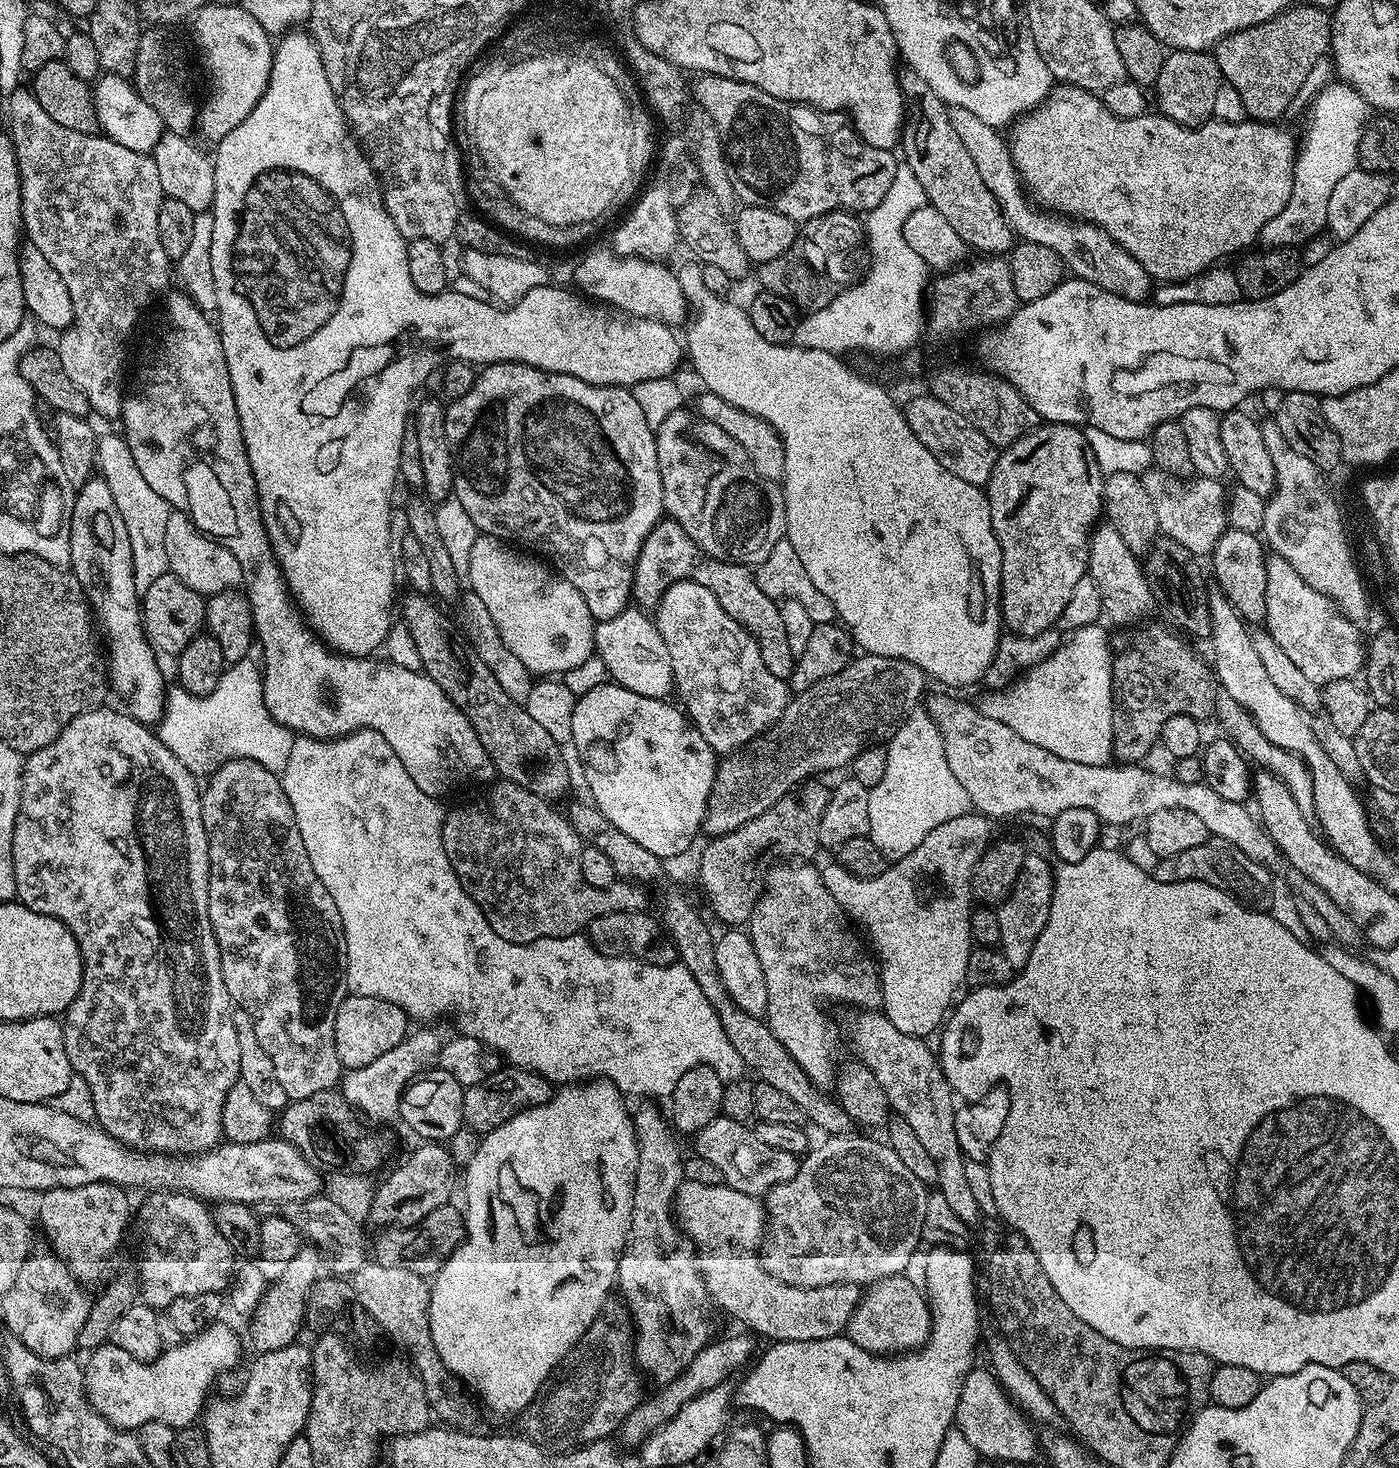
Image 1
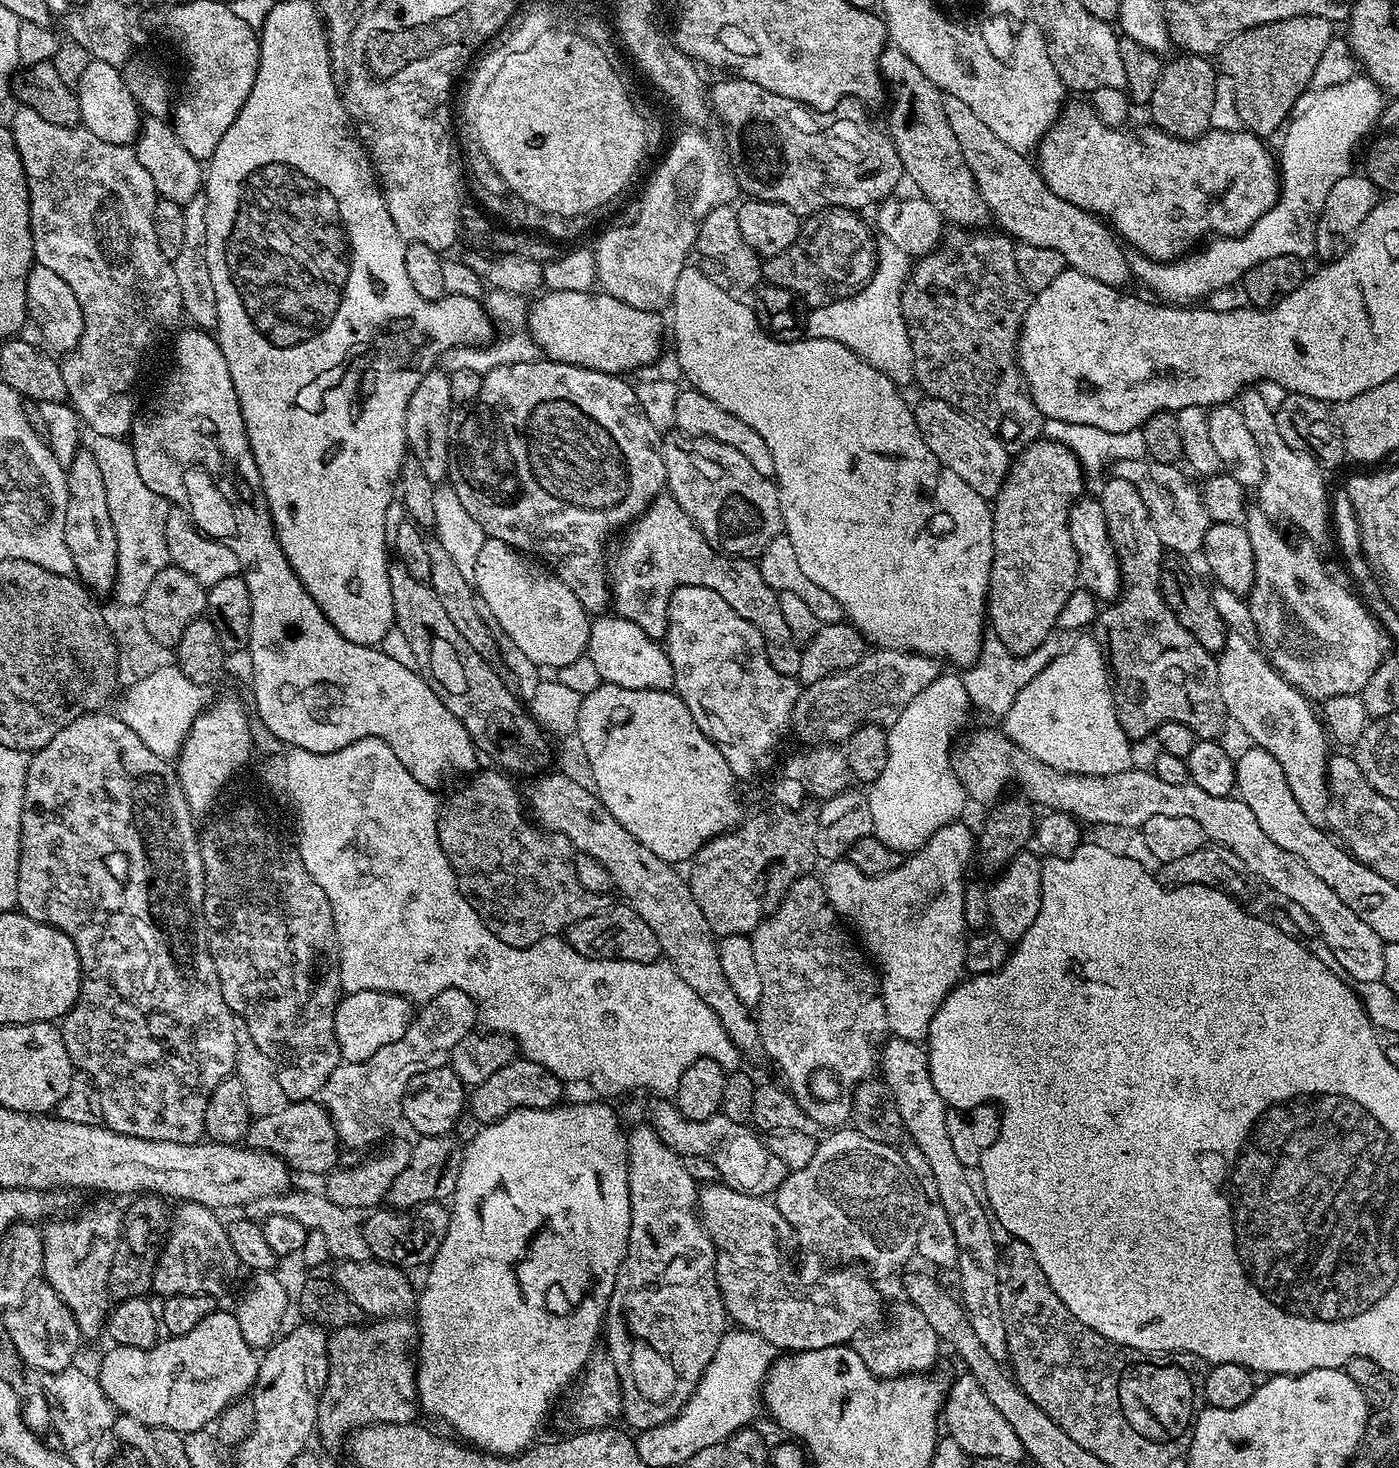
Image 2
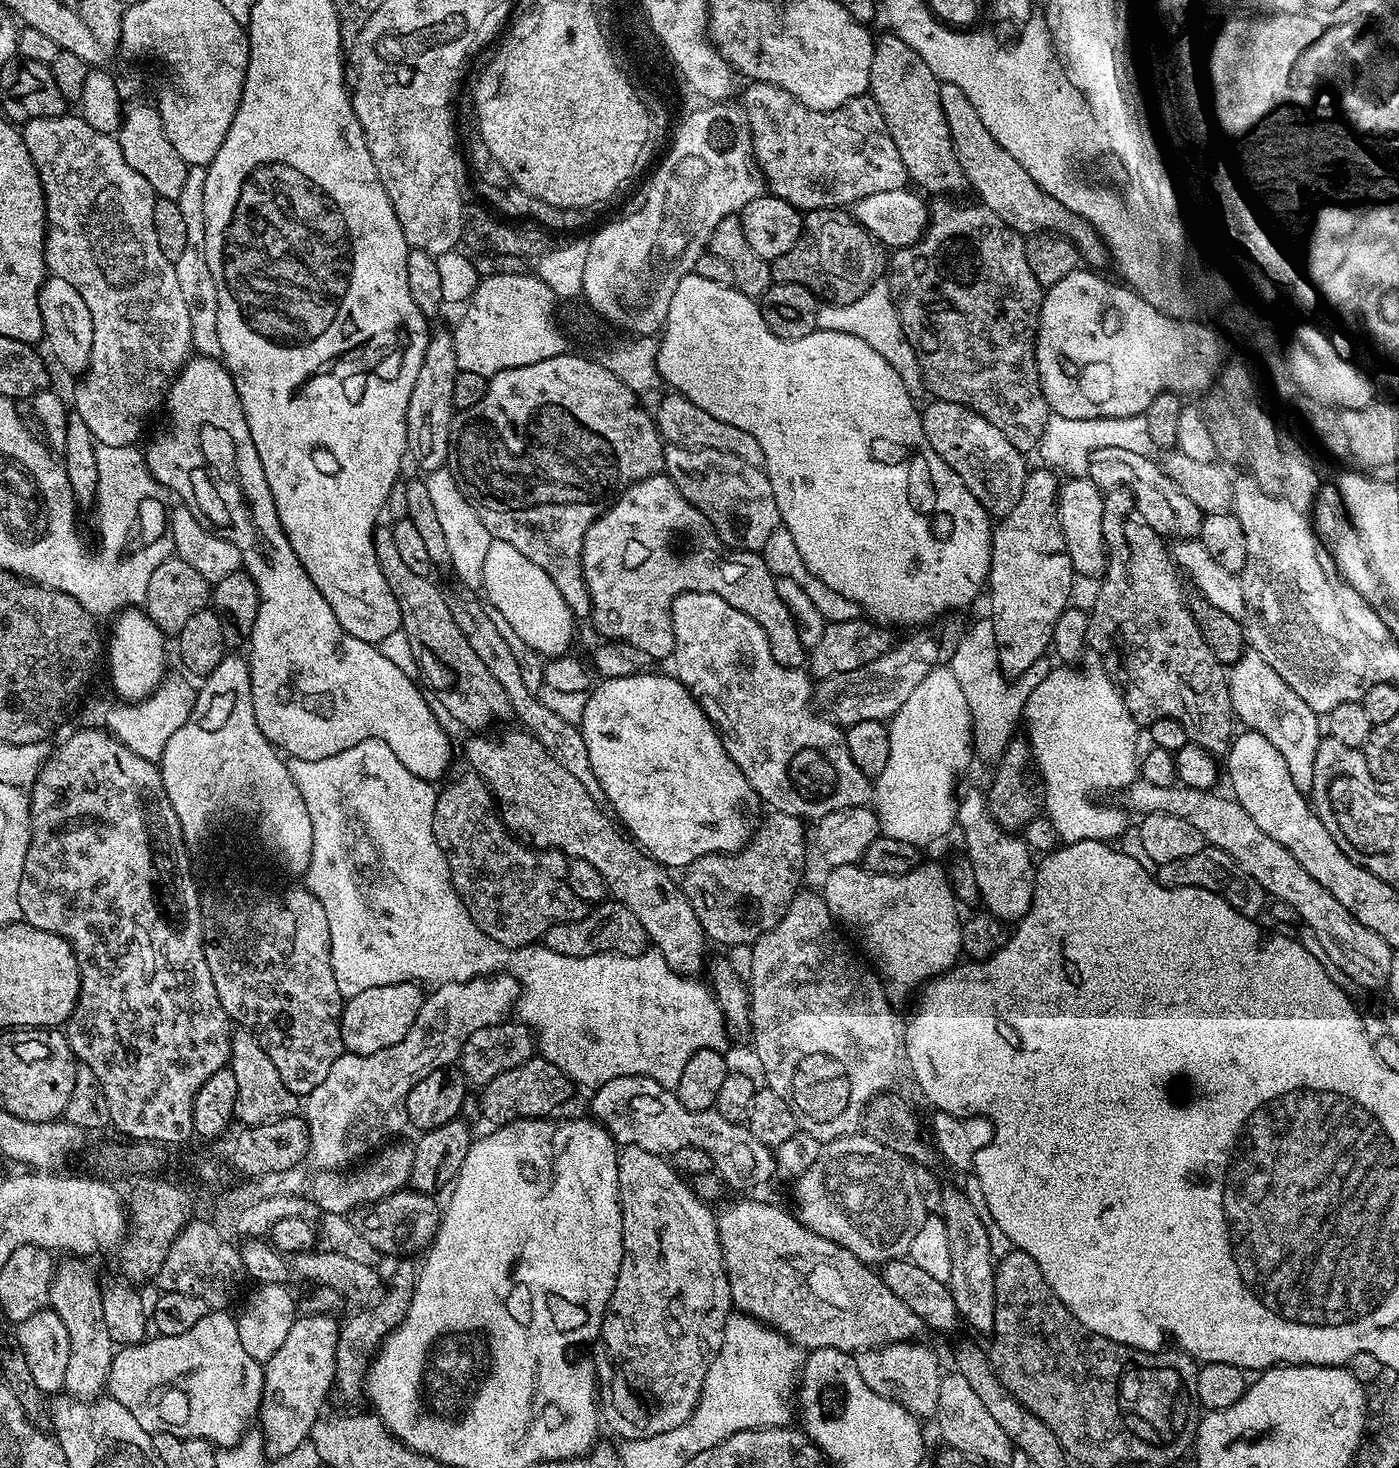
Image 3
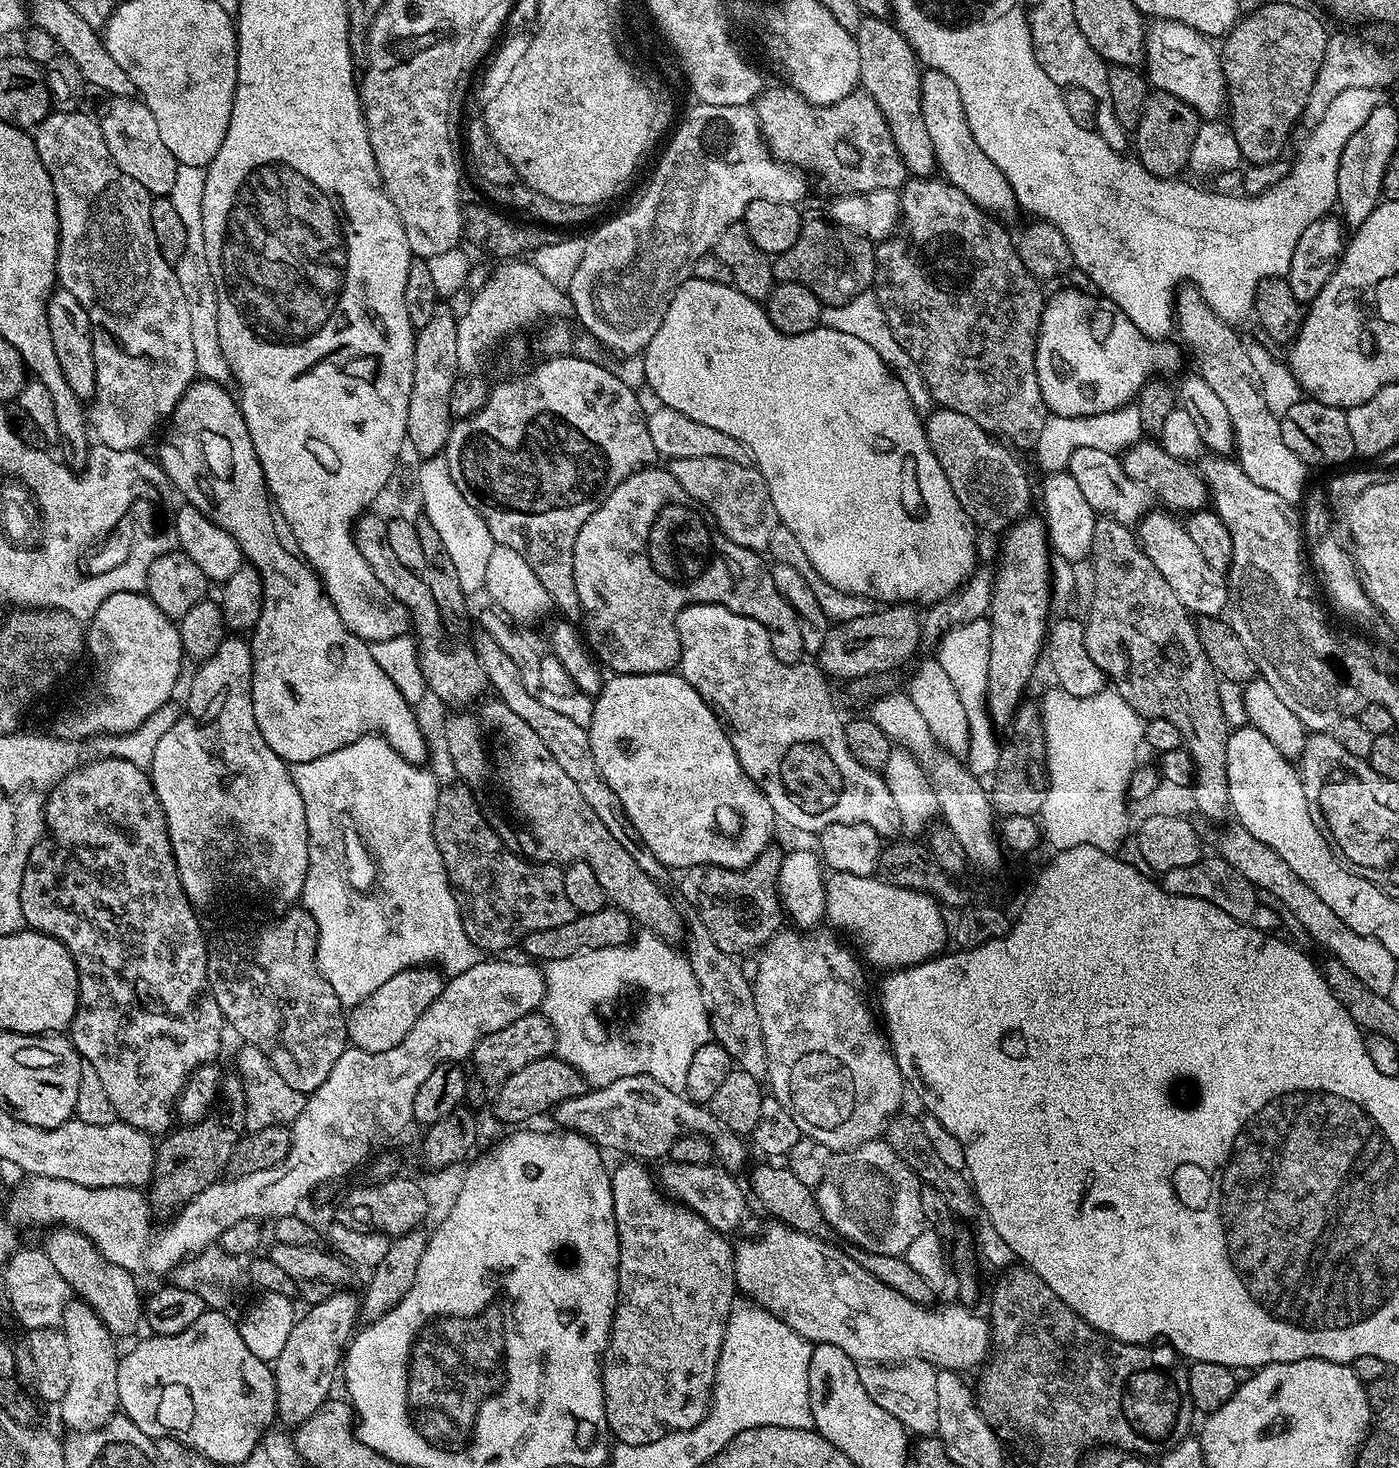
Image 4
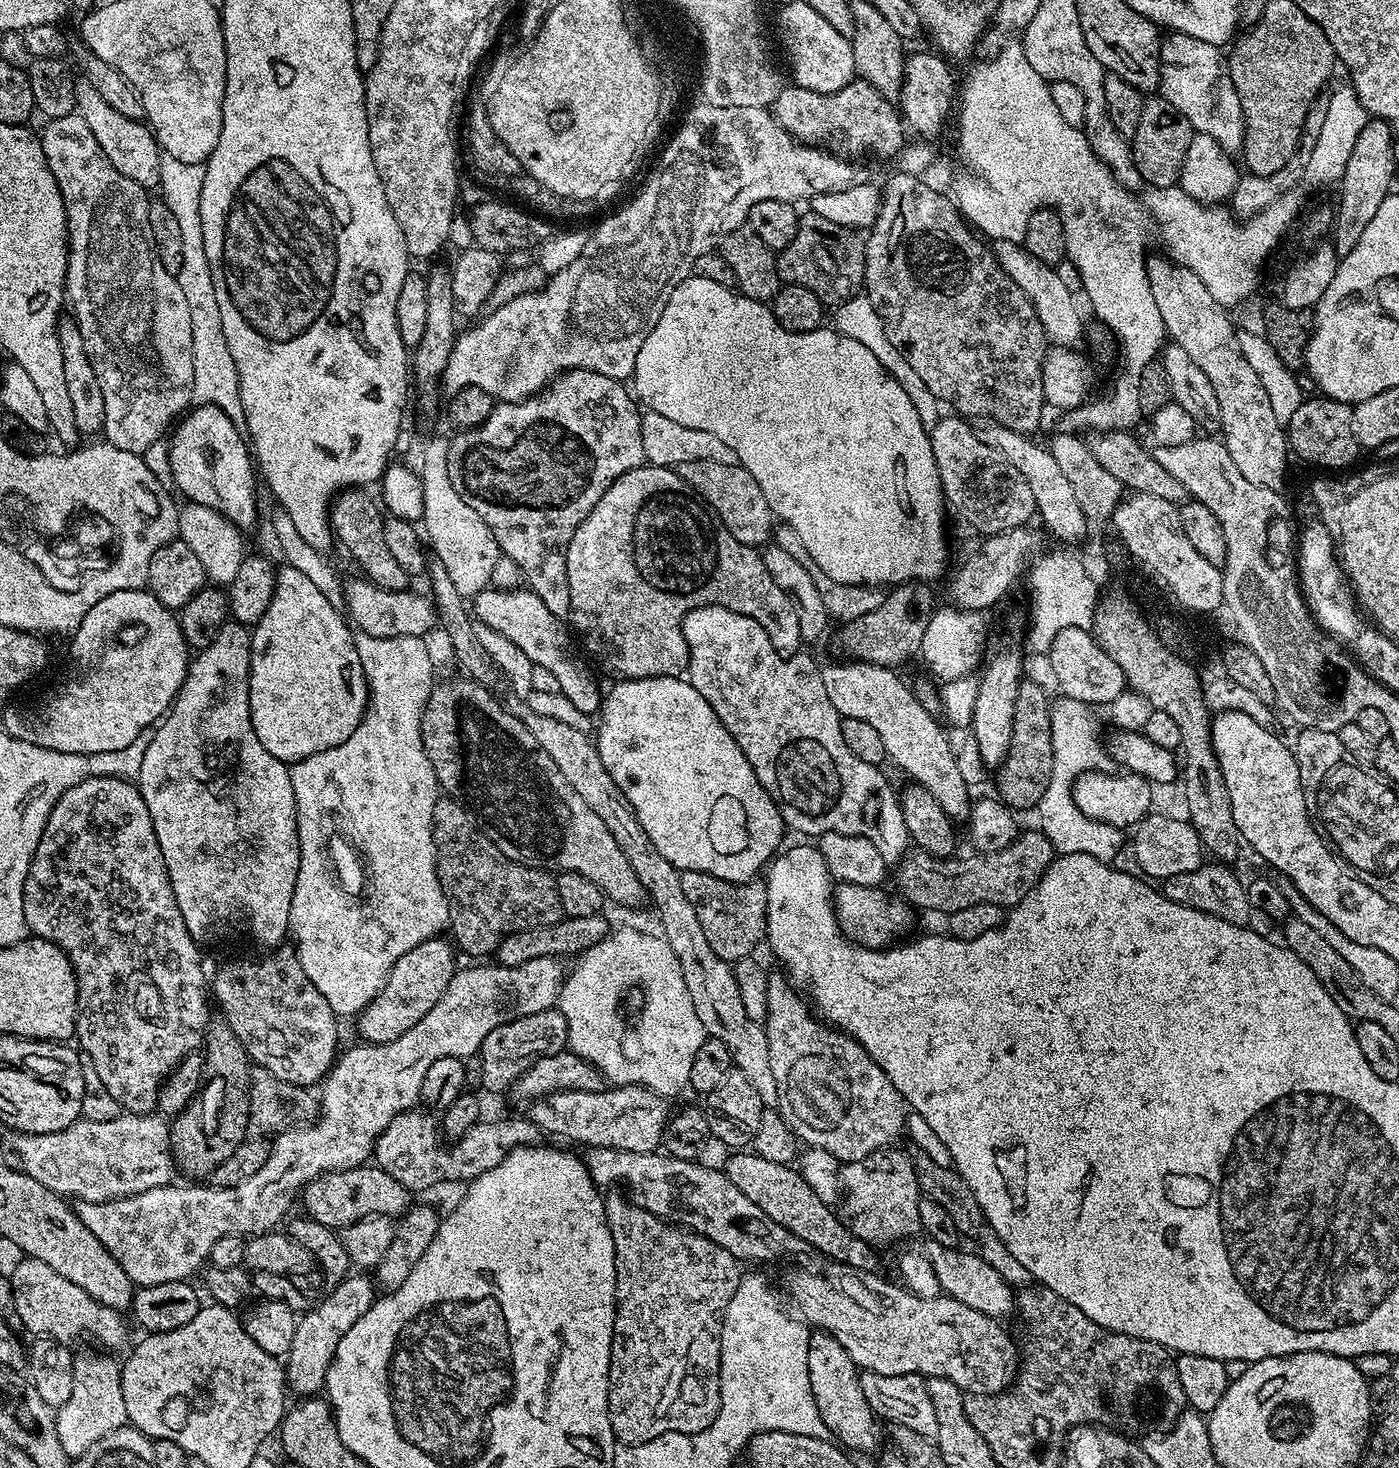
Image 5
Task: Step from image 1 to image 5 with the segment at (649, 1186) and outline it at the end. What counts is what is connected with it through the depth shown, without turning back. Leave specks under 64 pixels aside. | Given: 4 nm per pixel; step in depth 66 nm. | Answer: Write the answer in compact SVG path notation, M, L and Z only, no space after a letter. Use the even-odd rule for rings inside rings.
M609 1191L604 1196L604 1209L610 1226L610 1234L614 1238L614 1254L616 1255L616 1317L614 1318L614 1338L612 1339L610 1374L608 1375L608 1413L612 1432L621 1444L641 1444L667 1432L681 1432L692 1436L696 1432L706 1430L706 1426L714 1422L720 1409L722 1322L726 1314L726 1306L730 1306L730 1298L734 1298L734 1290L738 1290L738 1282L742 1275L741 1261L737 1260L734 1254L730 1254L730 1250L722 1250L722 1246L710 1242L710 1238L697 1232L691 1232L689 1228L679 1224L662 1220L647 1212L645 1208L639 1208L623 1191Z

